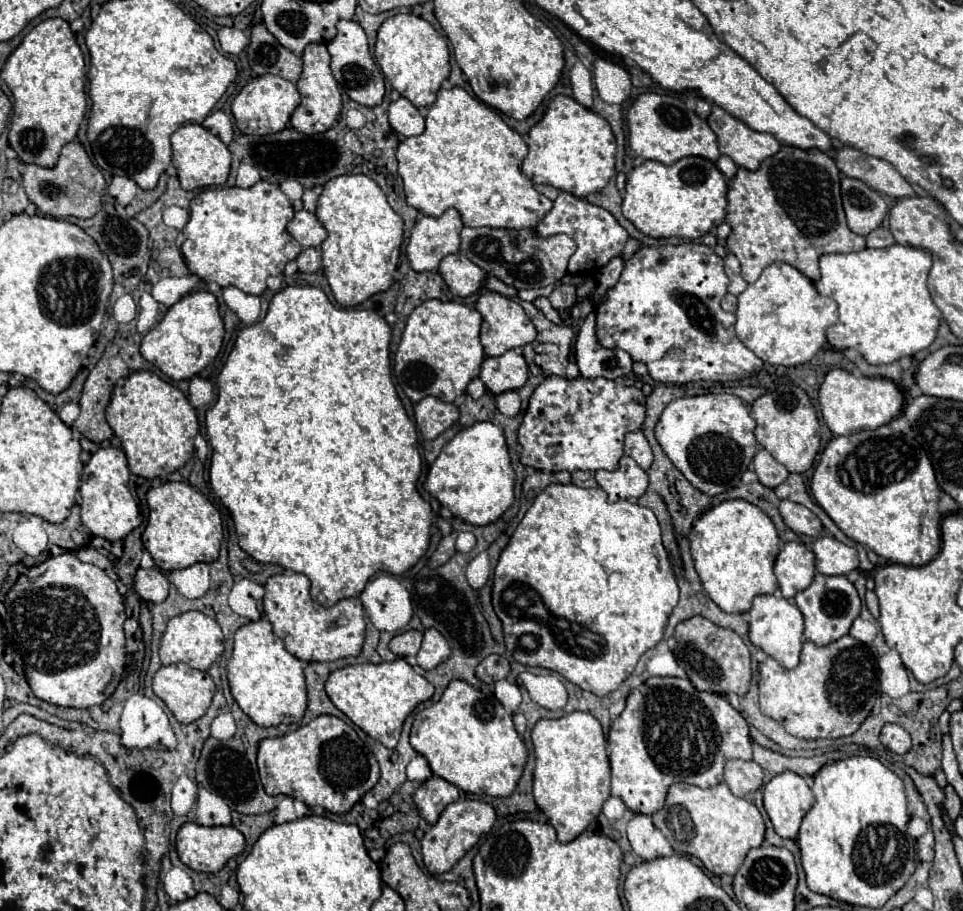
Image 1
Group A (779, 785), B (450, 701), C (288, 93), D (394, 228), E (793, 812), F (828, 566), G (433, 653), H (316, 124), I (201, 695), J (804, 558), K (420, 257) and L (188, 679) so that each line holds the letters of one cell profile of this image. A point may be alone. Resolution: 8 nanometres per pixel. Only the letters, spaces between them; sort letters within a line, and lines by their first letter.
A E
B
C
D
F
G
H
I L
J
K

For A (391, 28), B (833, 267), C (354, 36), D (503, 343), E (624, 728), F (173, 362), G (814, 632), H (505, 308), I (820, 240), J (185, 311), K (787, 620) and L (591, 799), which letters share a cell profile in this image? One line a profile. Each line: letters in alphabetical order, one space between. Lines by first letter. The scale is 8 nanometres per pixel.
A
B
C
D H
E
F J
G
I
K
L

